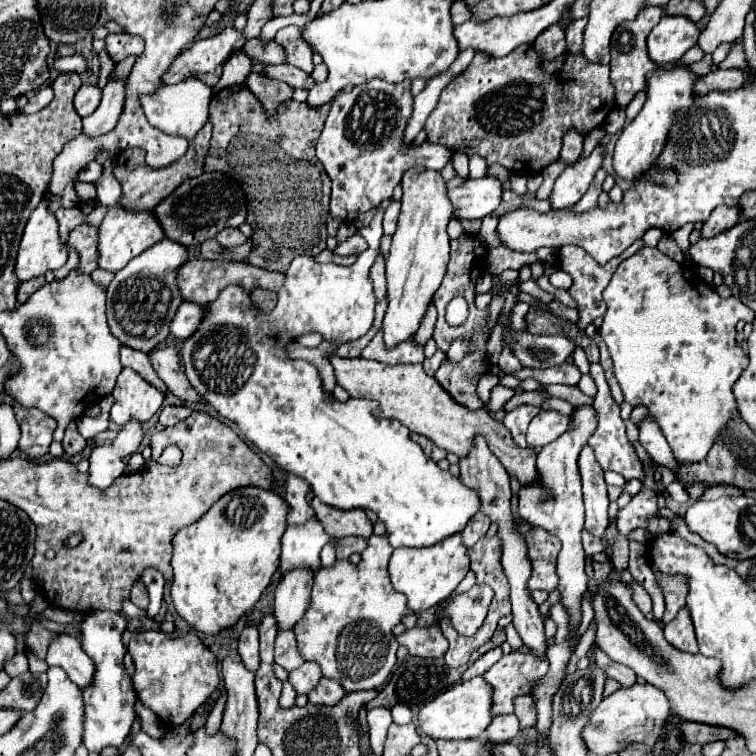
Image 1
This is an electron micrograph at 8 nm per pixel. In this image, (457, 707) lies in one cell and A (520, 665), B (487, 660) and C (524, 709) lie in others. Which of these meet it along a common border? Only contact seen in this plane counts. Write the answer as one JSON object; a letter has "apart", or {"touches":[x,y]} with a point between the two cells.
{"A":{"touches":[493,695]},"B":{"touches":[471,678]},"C":"apart"}

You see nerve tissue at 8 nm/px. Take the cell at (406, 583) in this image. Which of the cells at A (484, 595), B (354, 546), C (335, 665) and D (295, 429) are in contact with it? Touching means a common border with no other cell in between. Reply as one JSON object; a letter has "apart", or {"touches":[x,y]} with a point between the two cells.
{"A":{"touches":[429,607]},"B":"apart","C":{"touches":[393,585]},"D":{"touches":[428,546]}}

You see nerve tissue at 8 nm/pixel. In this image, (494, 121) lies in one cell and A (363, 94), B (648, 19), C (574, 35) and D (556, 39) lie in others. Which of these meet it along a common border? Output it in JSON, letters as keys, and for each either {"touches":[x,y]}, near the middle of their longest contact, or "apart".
{"A":{"touches":[440,144]},"B":{"touches":[612,84]},"C":{"touches":[574,51]},"D":{"touches":[545,59]}}

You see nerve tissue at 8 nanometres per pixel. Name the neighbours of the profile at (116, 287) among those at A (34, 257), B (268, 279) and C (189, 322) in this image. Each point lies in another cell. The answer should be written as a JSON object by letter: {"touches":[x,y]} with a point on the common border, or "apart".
{"A":"apart","B":{"touches":[176,276]},"C":{"touches":[172,318]}}

